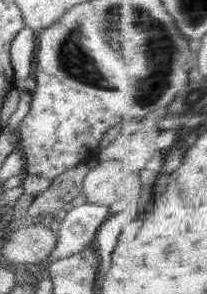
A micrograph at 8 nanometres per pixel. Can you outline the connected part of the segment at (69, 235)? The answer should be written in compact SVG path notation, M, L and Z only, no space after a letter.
M85 202L82 205L73 206L60 221L55 249L50 253L47 262L43 261L37 267L45 272L44 268L50 262L69 257L79 253L84 247L90 246L97 230L110 215L110 208L105 205Z

